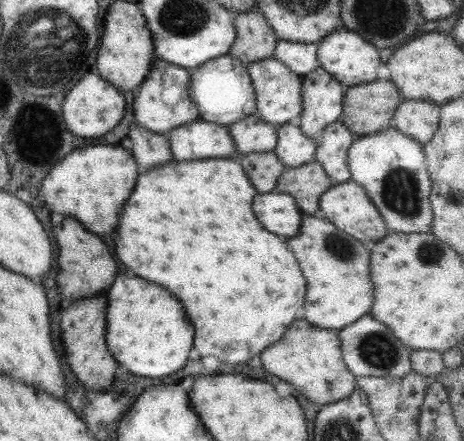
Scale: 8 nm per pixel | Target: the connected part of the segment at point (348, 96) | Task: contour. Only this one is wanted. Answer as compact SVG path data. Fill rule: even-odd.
M384 80L382 86L376 86L376 84L372 83L352 86L343 92L341 100L342 112L338 122L348 127L348 130L356 135L371 135L390 126L392 112L401 101L402 98L398 96L398 90L394 88L394 84L386 82L386 80Z

